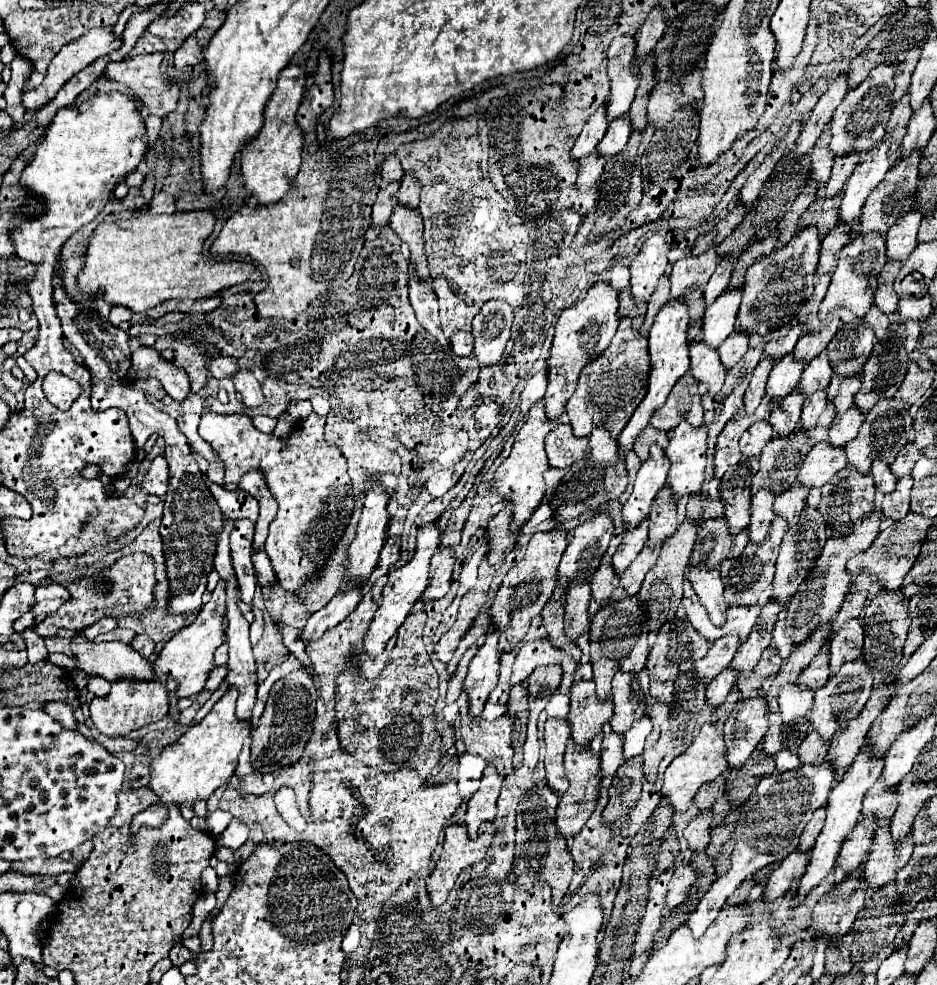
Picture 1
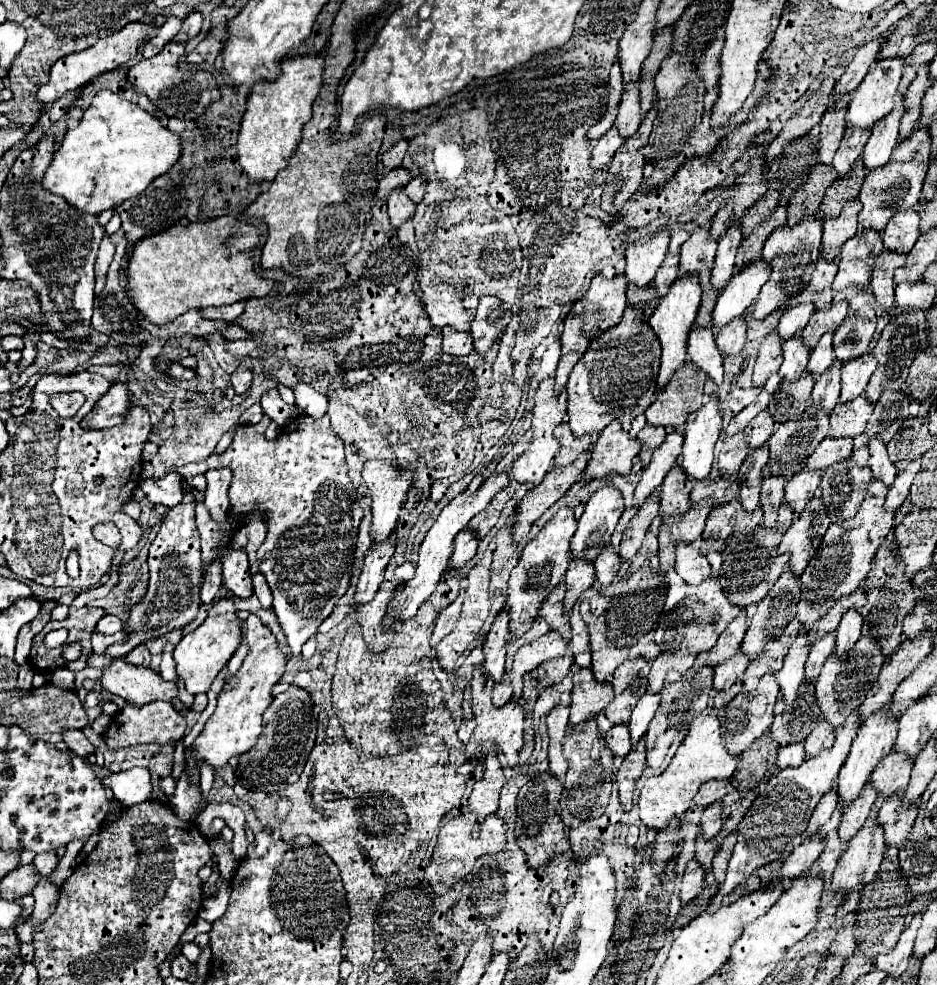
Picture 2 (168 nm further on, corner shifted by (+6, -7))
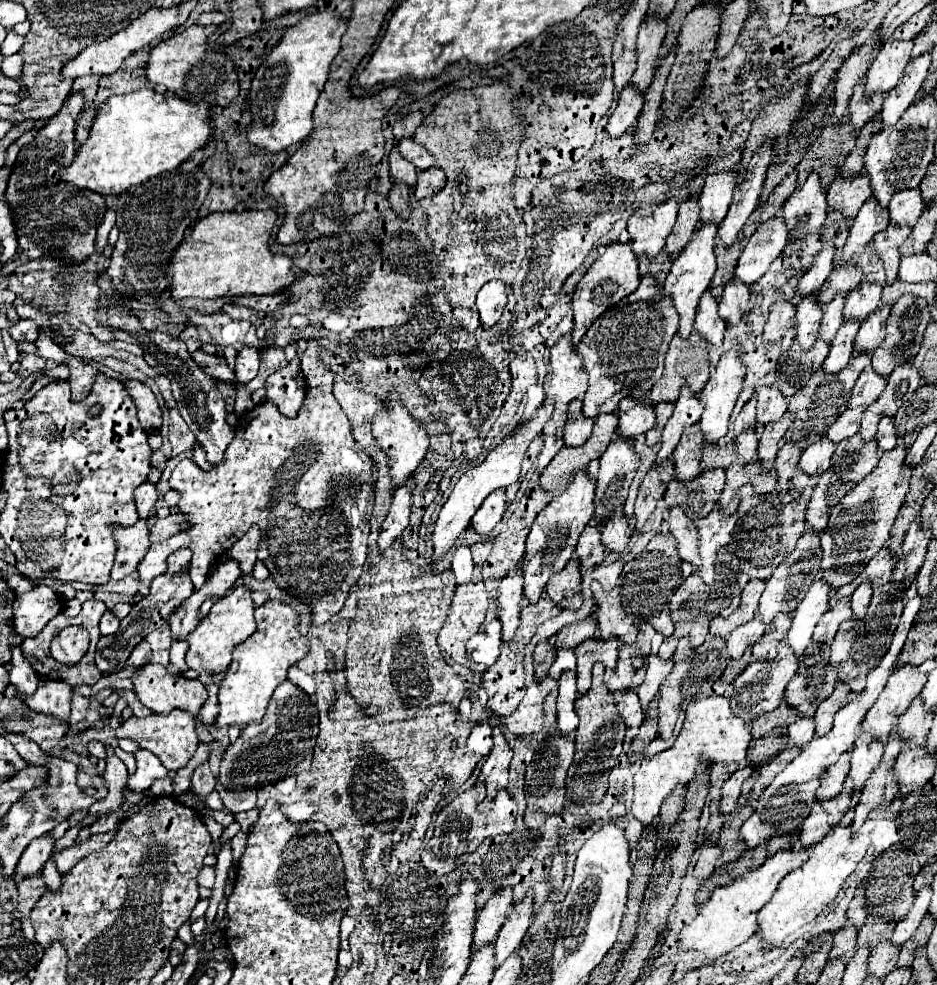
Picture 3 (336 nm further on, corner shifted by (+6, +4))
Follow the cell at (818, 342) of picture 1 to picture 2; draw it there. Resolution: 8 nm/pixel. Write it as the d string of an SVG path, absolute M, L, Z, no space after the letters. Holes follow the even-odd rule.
M841 300L841 302L835 302L829 310L817 310L803 330L803 342L813 348L827 330L837 328L845 320L847 306L849 306L847 300Z

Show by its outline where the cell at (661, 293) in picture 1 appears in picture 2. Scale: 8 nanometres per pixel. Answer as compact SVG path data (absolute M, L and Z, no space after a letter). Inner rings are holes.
M667 254L661 268L657 270L657 276L655 276L655 290L659 296L665 296L669 286L677 280L679 276L679 254Z

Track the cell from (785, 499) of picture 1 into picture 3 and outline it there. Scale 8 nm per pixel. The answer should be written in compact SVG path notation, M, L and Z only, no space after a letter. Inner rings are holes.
M821 439L821 441L809 445L803 451L797 469L801 469L803 473L807 473L809 477L815 479L815 477L819 477L821 473L825 473L829 469L833 451L835 451L835 445L831 441L827 441L827 439Z

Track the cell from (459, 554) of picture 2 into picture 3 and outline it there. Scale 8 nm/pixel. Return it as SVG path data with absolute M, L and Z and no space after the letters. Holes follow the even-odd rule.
M493 491L471 519L471 529L479 535L489 535L505 511L505 491Z

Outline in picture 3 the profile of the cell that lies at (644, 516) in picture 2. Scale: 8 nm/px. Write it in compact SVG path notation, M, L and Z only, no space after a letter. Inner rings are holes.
M665 459L659 465L653 465L645 479L641 481L639 487L639 495L635 501L635 529L641 531L645 521L649 519L649 515L655 511L659 499L663 497L669 481L675 477L675 471L671 471L671 459Z

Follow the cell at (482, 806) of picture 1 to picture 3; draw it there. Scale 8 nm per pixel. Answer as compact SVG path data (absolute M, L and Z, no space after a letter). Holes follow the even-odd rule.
M493 727L493 741L495 745L481 767L481 781L485 783L489 797L493 797L497 791L507 787L507 769L513 757L513 751L503 739L503 733L499 727Z

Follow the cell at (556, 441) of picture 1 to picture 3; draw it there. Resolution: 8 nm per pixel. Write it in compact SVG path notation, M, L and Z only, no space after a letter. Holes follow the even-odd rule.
M573 401L569 405L567 411L567 423L565 423L565 445L567 447L579 447L581 443L585 443L591 435L593 429L593 421L591 419L583 419L581 415L581 401Z

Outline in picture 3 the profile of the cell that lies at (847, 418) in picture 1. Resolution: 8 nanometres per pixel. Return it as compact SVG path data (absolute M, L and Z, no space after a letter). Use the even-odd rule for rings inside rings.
M865 369L859 375L859 379L857 379L857 383L849 395L847 407L869 407L881 395L885 385L887 385L885 377L873 373L871 369Z

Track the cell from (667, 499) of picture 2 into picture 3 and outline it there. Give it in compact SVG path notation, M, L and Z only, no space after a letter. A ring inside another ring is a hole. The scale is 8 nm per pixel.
M699 427L687 429L671 457L675 463L677 483L689 483L701 473L701 467L699 467L701 449L703 449L703 437L699 435Z

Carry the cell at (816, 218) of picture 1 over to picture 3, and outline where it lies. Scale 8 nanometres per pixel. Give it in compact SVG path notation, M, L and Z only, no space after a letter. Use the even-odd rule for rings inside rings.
M873 119L867 127L863 127L863 131L859 133L857 137L857 143L853 147L853 151L849 153L843 169L841 169L841 177L853 177L853 175L859 175L859 171L863 169L863 155L865 155L865 149L867 149L867 143L871 141L871 137L875 133L879 133L879 119Z

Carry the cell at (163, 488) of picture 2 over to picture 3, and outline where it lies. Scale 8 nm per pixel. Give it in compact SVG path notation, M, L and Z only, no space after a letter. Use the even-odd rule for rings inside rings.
M315 339L309 341L309 347L301 357L301 369L307 379L307 395L297 417L283 417L271 401L259 403L237 419L237 431L227 447L223 467L203 471L191 459L181 459L177 463L169 477L169 487L179 491L179 509L187 513L193 527L169 537L167 541L173 541L171 549L191 549L191 581L197 591L203 587L215 557L231 549L231 545L245 535L247 527L257 523L265 541L265 561L271 557L271 567L267 567L271 569L271 579L279 589L311 607L311 625L323 625L343 607L347 593L357 583L365 563L369 519L373 511L373 489L369 485L369 477L375 477L375 465L363 451L357 451L357 443L351 435L351 423L333 397L333 375L319 359Z

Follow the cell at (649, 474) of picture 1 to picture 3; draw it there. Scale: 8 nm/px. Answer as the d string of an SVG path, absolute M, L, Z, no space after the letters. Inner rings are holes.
M683 387L677 403L675 403L675 409L673 409L673 415L669 417L665 429L663 429L663 435L661 435L661 449L657 453L657 459L655 459L655 465L669 459L671 457L671 451L675 451L681 435L685 429L693 427L699 417L703 413L703 405L699 403L699 399L687 389Z

